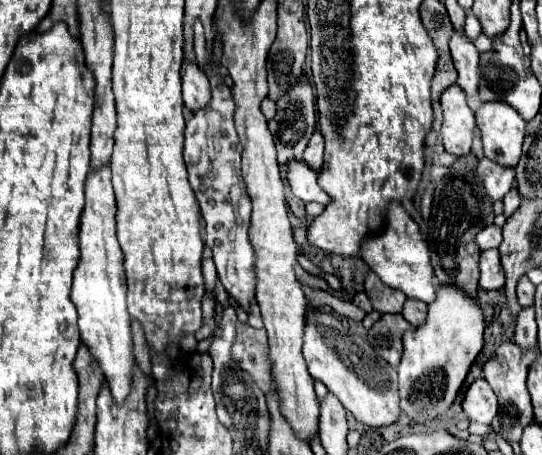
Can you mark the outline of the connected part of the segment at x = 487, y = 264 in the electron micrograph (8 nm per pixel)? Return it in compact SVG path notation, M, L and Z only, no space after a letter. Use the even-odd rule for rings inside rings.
M487 249L481 253L481 289L501 289L505 285L505 273L501 271L499 251Z

